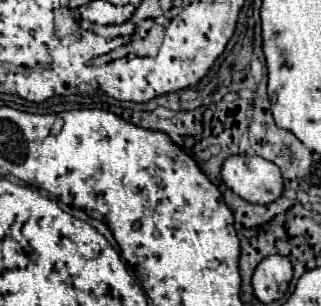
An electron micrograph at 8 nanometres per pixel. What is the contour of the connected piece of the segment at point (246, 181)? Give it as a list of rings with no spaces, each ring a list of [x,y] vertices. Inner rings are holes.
[[[233,155],[223,163],[223,183],[249,203],[273,203],[283,193],[283,177],[275,163],[263,157]]]

